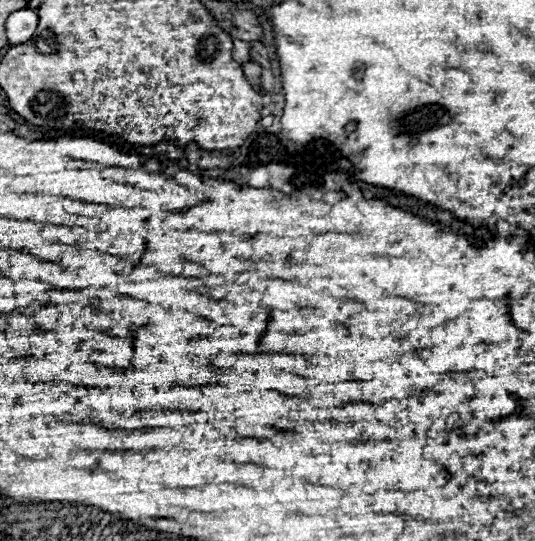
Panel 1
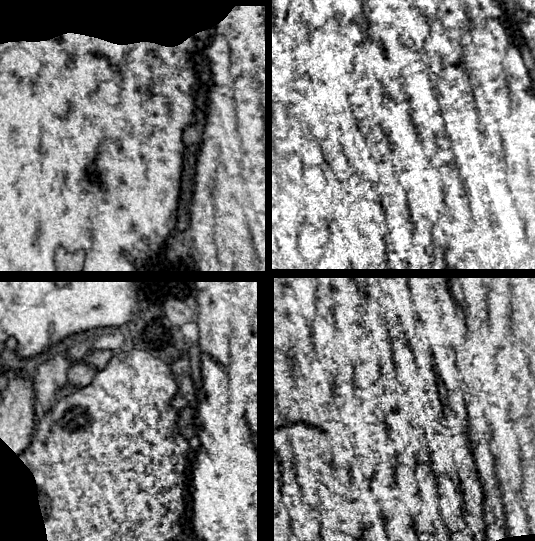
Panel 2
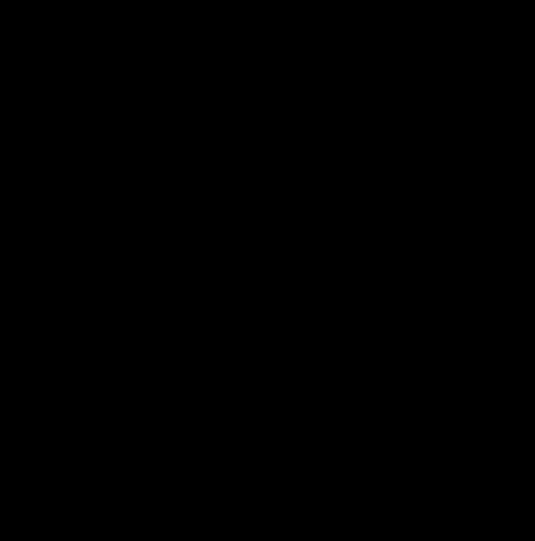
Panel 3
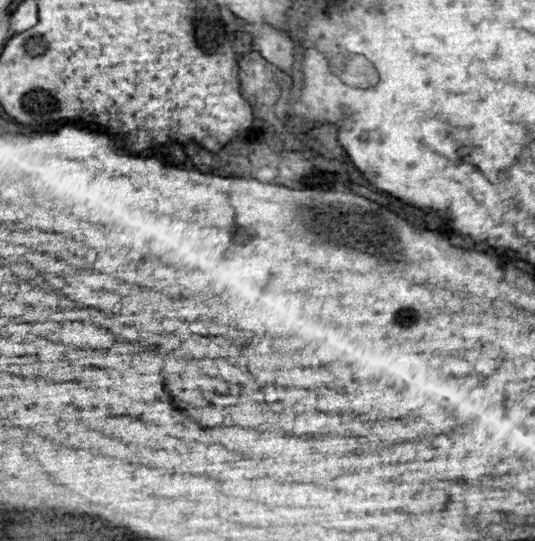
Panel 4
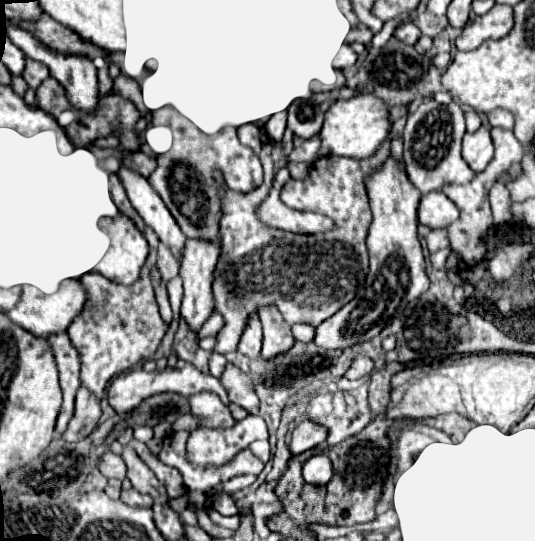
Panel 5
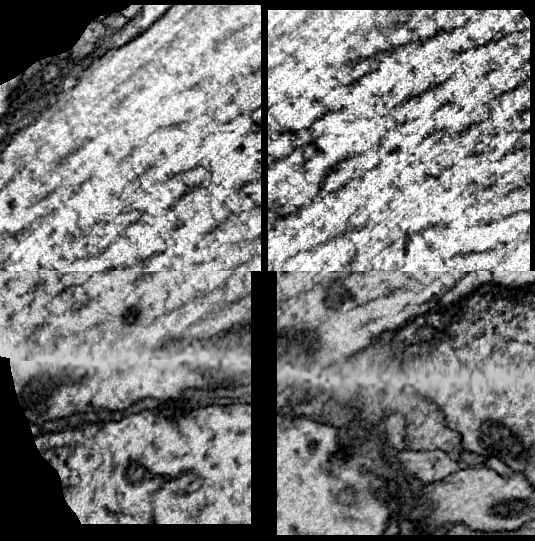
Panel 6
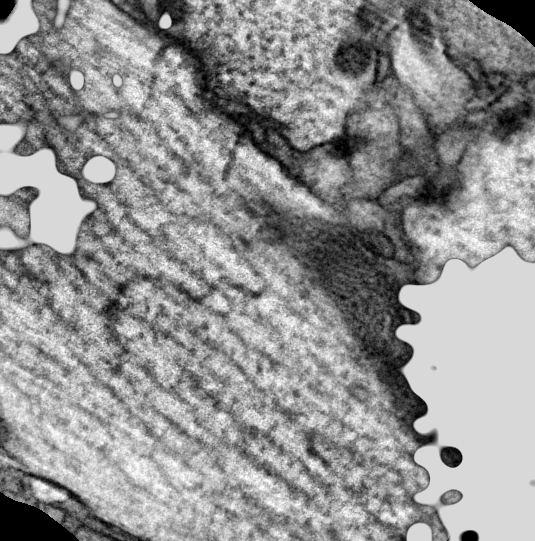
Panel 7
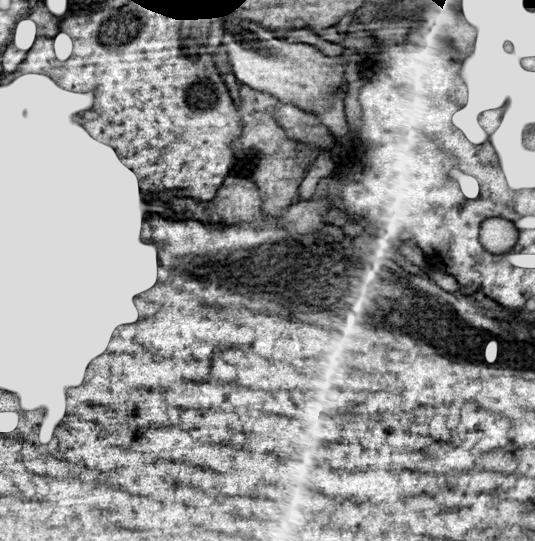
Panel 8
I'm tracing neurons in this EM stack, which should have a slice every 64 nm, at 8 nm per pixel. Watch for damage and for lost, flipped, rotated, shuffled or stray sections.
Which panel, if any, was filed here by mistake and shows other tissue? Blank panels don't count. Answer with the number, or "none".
5

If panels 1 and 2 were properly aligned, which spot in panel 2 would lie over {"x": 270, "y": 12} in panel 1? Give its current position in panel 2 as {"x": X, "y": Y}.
{"x": 27, "y": 367}

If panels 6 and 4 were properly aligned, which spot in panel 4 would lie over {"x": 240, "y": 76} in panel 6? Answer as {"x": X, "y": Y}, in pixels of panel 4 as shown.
{"x": 185, "y": 476}

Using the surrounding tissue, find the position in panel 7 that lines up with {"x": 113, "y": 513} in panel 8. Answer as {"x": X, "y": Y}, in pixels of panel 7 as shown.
{"x": 47, "y": 360}

